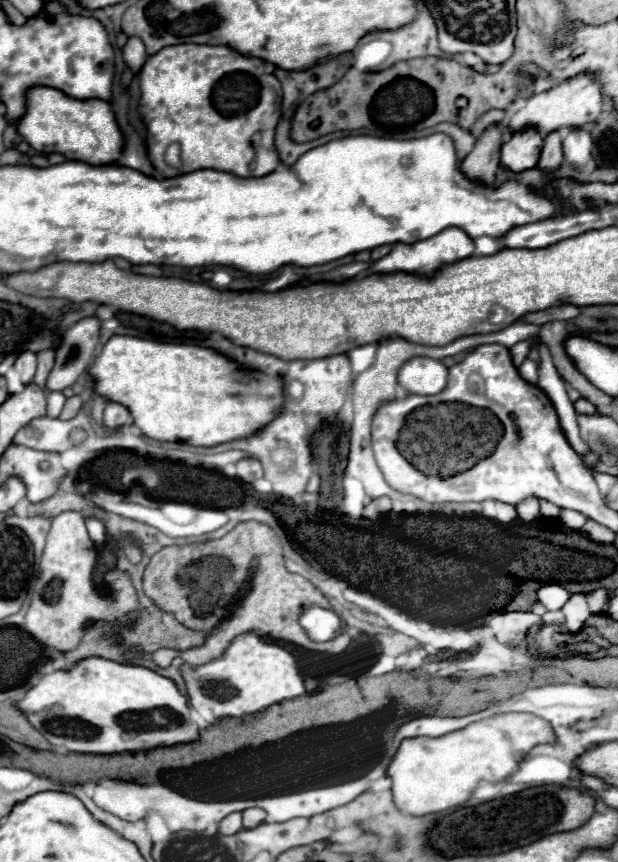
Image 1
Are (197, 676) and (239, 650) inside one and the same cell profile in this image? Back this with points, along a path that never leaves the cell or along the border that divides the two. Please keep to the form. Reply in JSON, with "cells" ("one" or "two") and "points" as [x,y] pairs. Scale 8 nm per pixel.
{"cells":"one","points":[[200,676]]}

